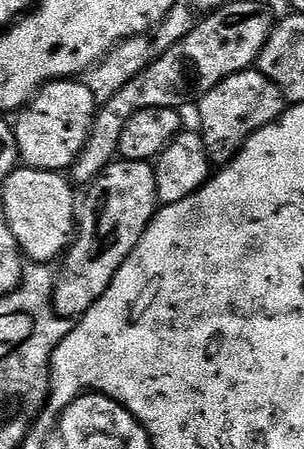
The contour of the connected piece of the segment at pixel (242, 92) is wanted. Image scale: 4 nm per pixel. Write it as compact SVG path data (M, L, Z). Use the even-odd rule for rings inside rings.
M246 69L227 77L215 89L200 96L197 115L201 118L199 134L209 154L210 164L228 165L241 147L259 129L271 125L285 112L287 100L267 76L256 69Z

